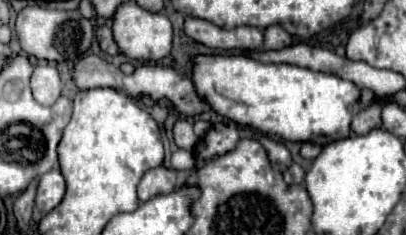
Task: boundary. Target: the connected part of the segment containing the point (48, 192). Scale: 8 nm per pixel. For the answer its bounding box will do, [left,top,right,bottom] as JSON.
[35,168,65,214]

